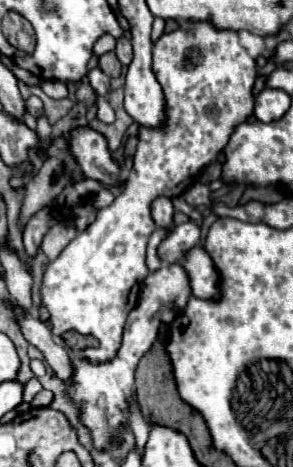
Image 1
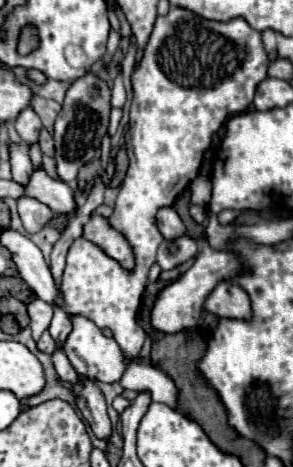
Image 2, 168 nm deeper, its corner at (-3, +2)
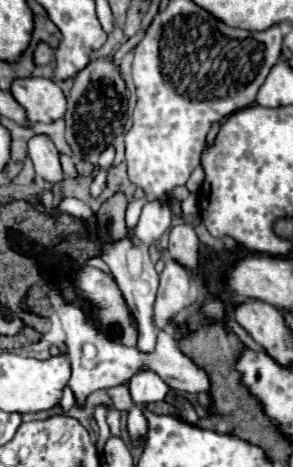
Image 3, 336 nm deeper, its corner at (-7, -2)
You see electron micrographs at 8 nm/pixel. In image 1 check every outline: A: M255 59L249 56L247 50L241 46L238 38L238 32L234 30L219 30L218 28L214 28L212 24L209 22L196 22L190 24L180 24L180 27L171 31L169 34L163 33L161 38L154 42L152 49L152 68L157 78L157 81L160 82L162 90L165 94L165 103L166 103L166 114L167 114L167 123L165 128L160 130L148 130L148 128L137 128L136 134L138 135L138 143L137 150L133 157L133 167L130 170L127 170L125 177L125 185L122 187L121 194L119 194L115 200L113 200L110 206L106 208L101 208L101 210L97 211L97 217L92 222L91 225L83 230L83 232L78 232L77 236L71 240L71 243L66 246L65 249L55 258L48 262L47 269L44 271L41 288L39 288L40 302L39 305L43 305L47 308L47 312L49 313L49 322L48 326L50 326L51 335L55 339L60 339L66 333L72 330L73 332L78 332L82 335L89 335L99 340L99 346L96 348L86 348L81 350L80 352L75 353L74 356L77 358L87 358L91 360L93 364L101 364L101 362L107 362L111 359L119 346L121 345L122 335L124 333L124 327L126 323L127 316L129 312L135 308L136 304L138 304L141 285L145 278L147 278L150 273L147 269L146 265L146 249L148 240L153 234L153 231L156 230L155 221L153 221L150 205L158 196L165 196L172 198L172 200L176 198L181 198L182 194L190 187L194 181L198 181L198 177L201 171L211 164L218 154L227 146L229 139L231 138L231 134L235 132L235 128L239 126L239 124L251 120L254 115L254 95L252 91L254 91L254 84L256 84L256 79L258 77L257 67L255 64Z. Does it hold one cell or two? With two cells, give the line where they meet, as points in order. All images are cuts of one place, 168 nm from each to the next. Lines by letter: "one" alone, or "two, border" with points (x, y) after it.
A: one

